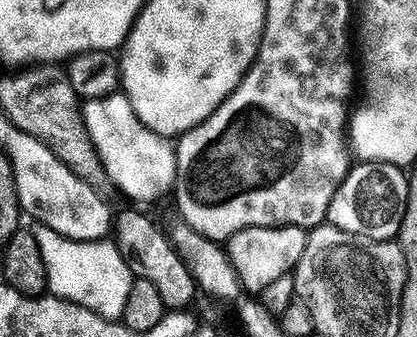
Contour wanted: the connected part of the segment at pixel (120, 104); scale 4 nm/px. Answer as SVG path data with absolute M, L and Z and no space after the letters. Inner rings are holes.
M122 91L99 97L96 101L84 101L82 116L84 126L92 136L92 146L96 148L113 186L116 184L126 196L136 201L146 200L151 189L156 197L175 190L176 145L169 138L159 137L152 129L146 128Z

